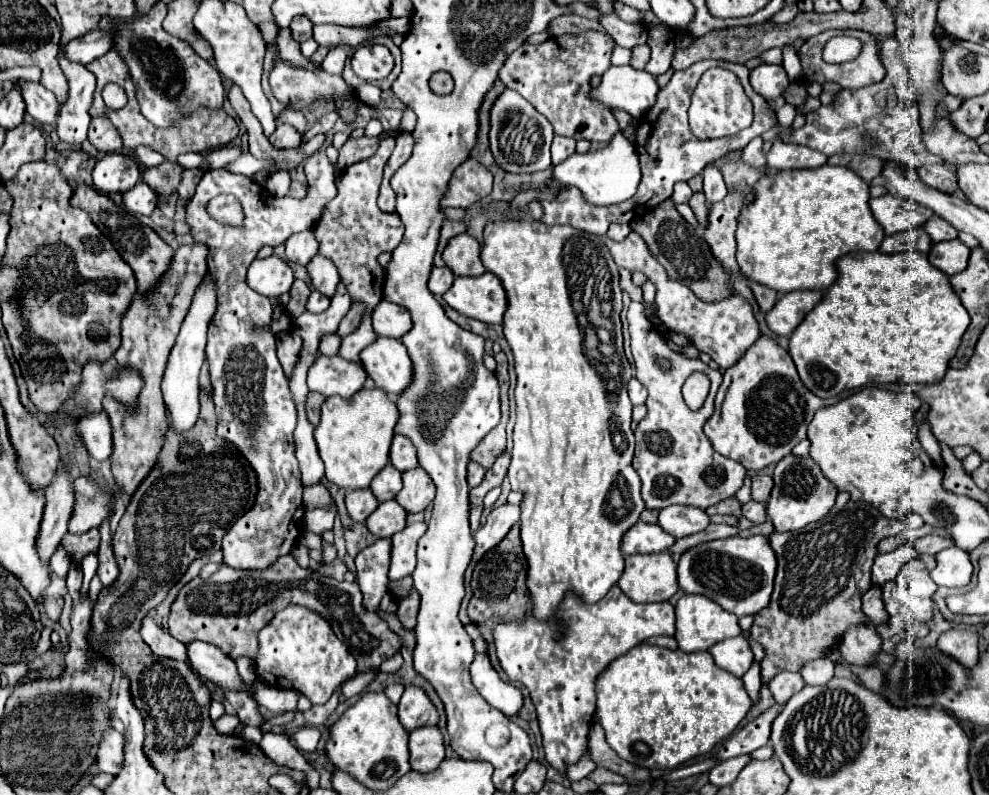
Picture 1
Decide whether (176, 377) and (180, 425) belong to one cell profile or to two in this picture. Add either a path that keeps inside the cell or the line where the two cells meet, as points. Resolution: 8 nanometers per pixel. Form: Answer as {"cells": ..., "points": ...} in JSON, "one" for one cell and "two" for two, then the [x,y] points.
{"cells":"one","points":[[178,401]]}

